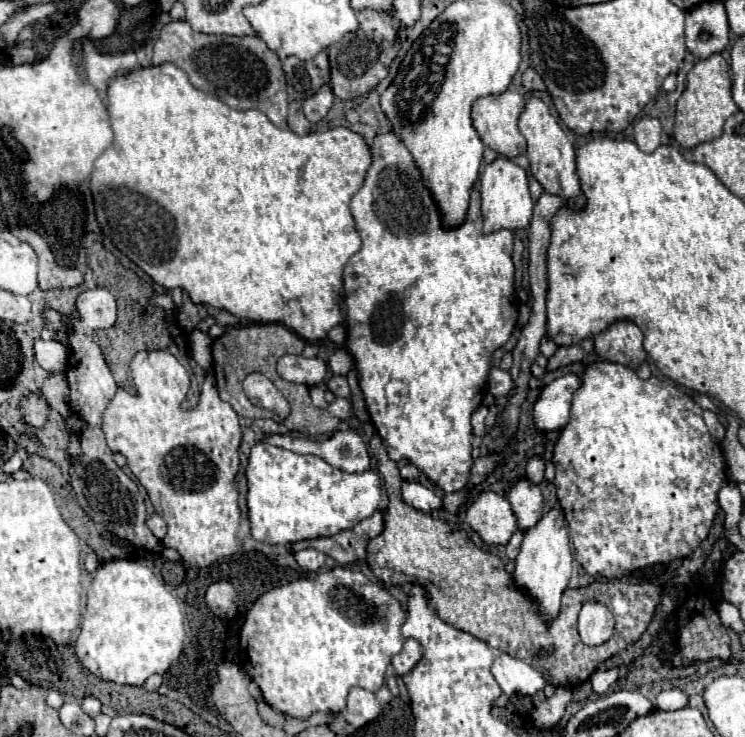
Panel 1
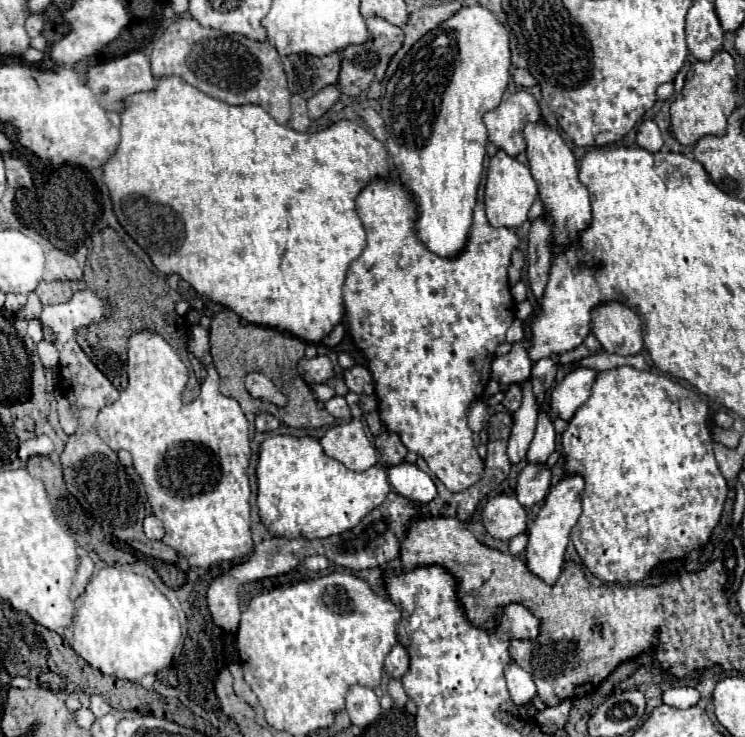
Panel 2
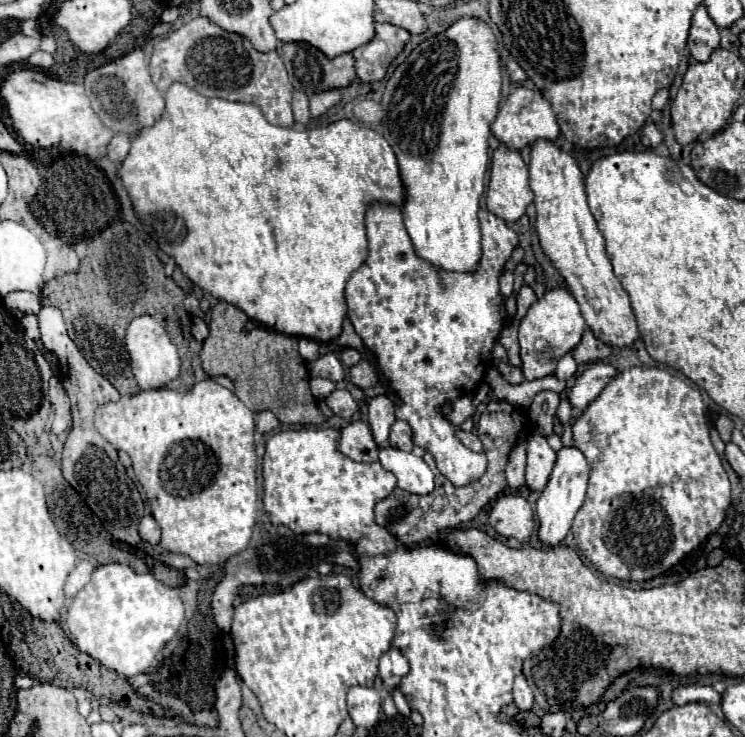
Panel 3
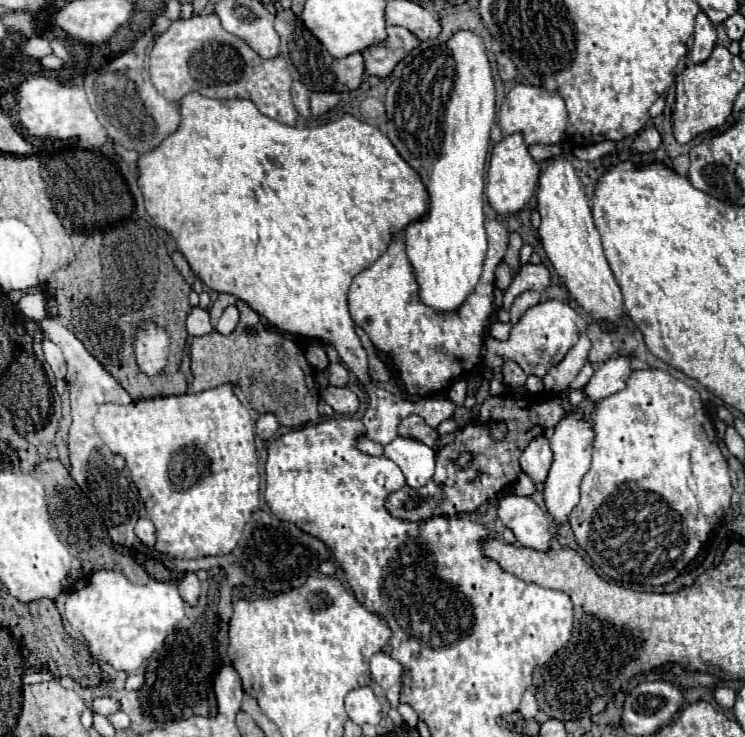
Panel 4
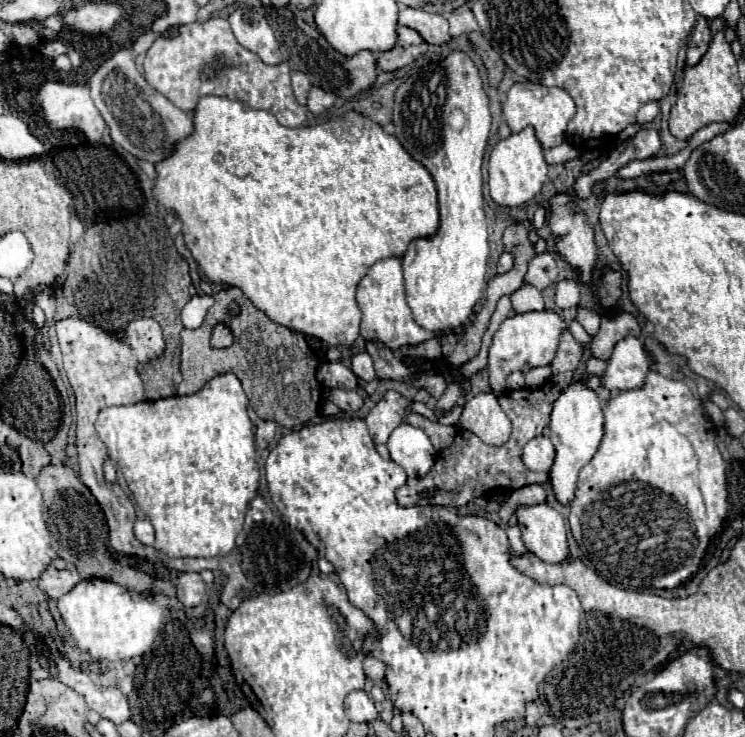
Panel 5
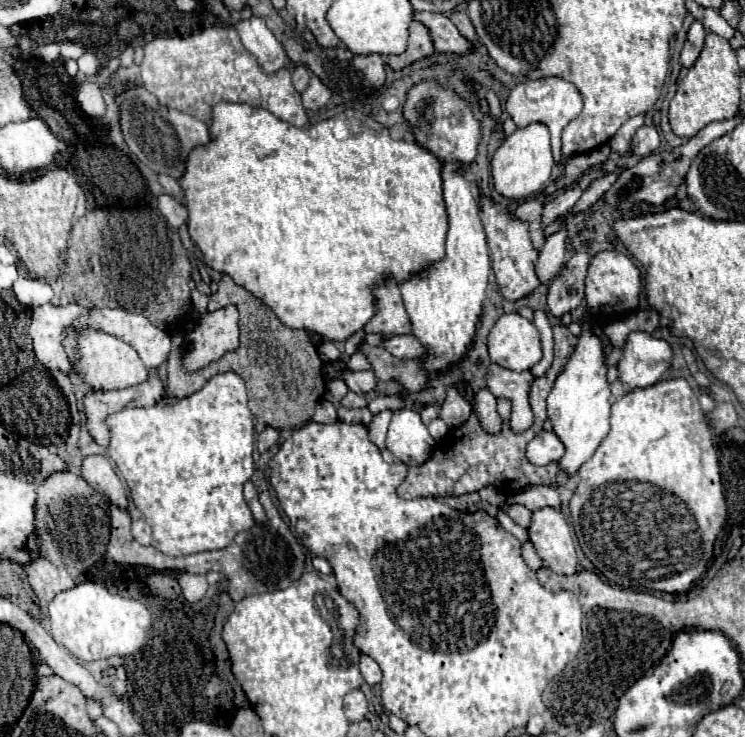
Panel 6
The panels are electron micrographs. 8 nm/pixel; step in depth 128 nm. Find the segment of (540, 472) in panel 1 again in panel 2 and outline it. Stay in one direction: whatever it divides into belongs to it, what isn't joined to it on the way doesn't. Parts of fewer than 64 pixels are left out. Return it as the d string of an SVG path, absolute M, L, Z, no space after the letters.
M538 412L538 426L528 450L528 462L546 462L546 458L554 452L554 438L556 438L556 432L554 432L550 414Z

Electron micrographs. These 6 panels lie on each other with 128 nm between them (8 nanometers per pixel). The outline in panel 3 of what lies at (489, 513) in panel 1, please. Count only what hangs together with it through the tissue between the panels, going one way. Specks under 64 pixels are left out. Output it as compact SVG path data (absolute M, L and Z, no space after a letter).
M506 494L496 500L496 504L490 510L490 524L492 528L502 536L514 536L522 544L526 544L534 530L534 512L526 498L516 494Z

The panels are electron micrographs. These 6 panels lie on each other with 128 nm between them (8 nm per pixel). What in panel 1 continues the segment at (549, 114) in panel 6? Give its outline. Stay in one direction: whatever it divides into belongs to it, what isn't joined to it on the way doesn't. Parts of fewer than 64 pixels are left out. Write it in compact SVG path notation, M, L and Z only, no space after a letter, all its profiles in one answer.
M504 92L500 96L480 98L480 100L476 100L476 104L472 108L474 128L478 130L482 142L504 158L514 158L518 154L526 154L526 140L518 130L518 116L522 114L524 106L526 106L526 100L520 92Z

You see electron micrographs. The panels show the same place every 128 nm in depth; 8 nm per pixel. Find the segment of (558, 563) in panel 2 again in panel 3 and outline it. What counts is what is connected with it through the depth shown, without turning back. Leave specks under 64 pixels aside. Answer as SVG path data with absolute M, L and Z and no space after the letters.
M562 446L556 452L556 456L558 458L556 458L554 470L550 474L550 480L548 480L546 488L542 490L538 502L536 502L536 514L538 514L538 520L540 520L538 538L544 544L550 544L550 546L560 544L564 540L564 536L568 534L572 520L582 506L582 500L584 500L584 494L586 494L586 484L588 484L588 472L590 472L590 466L588 466L584 454L576 446Z

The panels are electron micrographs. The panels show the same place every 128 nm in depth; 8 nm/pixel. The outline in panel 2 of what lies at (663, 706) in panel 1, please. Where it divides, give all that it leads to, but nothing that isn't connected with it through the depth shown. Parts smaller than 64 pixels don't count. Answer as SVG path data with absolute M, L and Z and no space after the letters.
M680 686L680 688L668 688L662 698L664 698L664 704L668 704L668 706L674 706L674 708L692 708L702 698L702 694L696 688Z

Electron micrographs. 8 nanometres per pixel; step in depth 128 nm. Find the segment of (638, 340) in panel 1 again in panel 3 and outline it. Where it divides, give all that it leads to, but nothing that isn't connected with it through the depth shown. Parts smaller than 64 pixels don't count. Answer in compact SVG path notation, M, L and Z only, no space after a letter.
M536 140L532 144L530 160L530 186L536 204L536 232L544 254L552 260L558 274L564 278L566 288L580 304L582 316L594 336L610 346L632 346L638 338L636 318L630 298L620 280L612 272L612 264L604 250L604 238L596 228L596 220L586 202L584 176L572 154L562 152L550 140Z

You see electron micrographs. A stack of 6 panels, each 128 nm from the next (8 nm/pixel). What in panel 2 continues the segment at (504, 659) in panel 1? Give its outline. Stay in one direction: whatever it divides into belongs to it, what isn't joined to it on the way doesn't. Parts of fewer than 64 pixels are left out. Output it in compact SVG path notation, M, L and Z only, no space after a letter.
M512 662L512 664L506 668L504 676L506 676L508 690L510 690L510 696L512 696L514 704L522 706L522 704L528 704L528 702L534 698L536 686L534 686L532 676L530 676L524 668L520 668L518 664Z

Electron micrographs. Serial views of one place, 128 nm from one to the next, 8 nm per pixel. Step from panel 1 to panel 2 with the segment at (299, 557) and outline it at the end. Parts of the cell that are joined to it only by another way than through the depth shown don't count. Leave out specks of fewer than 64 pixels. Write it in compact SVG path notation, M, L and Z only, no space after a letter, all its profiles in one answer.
M310 556L304 560L304 566L308 570L314 570L314 572L320 572L320 570L326 570L329 566L329 560L324 556Z

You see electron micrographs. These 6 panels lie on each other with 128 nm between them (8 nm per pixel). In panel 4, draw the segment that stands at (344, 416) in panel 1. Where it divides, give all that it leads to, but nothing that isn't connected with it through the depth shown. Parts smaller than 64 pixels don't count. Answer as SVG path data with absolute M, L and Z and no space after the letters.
M328 386L326 390L322 390L322 400L326 404L330 404L334 408L334 412L338 414L354 414L358 410L358 396L350 390L350 388L336 388L336 386Z

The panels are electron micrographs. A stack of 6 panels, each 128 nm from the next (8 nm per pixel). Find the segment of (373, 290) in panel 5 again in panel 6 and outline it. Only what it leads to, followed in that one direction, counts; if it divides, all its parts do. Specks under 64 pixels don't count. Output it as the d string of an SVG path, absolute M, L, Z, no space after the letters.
M388 278L384 284L380 284L374 290L376 296L376 316L364 326L364 330L380 332L384 336L392 334L410 334L412 326L408 320L408 314L402 304L400 288L394 278Z

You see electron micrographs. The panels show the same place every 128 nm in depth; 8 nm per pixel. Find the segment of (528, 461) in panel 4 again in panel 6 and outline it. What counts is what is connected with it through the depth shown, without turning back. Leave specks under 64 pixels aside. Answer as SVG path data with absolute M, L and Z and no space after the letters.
M542 430L526 448L526 456L532 464L546 466L550 462L558 462L564 456L564 444L554 432Z

